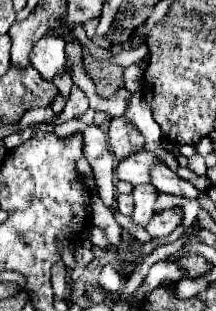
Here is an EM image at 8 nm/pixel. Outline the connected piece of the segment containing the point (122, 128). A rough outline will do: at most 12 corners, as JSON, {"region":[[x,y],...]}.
{"region":[[113,118],[109,146],[117,160],[145,148],[145,138],[125,120]]}

